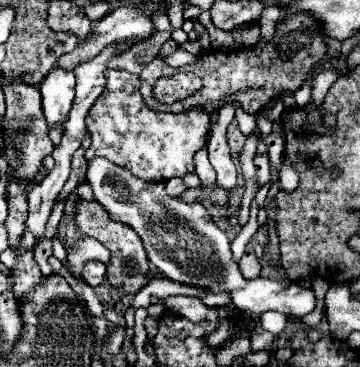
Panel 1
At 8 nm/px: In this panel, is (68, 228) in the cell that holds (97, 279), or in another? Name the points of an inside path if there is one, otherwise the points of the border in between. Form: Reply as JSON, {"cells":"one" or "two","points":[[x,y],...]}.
{"cells":"two","points":[[85,283],[83,272],[85,265],[89,261],[101,261],[101,263],[104,263],[107,266]]}

